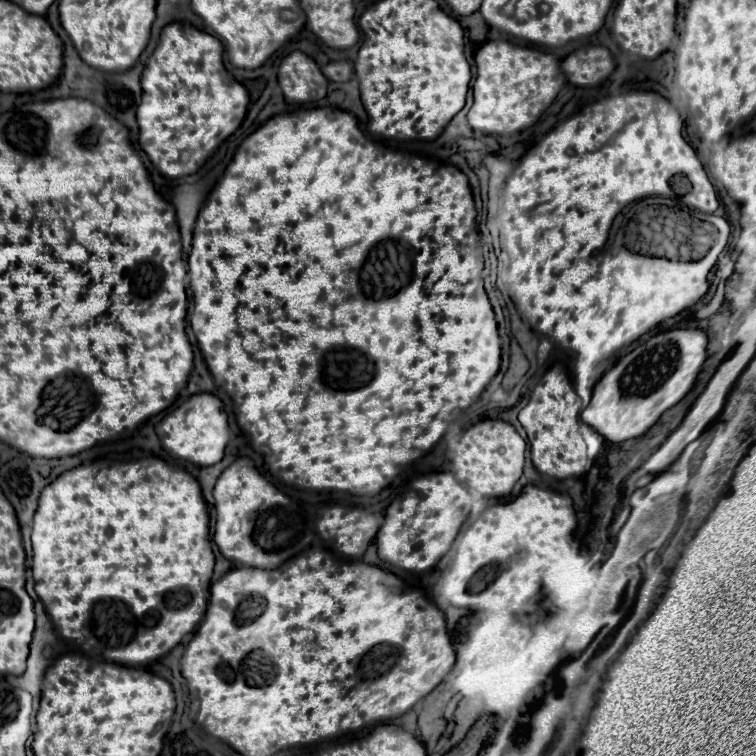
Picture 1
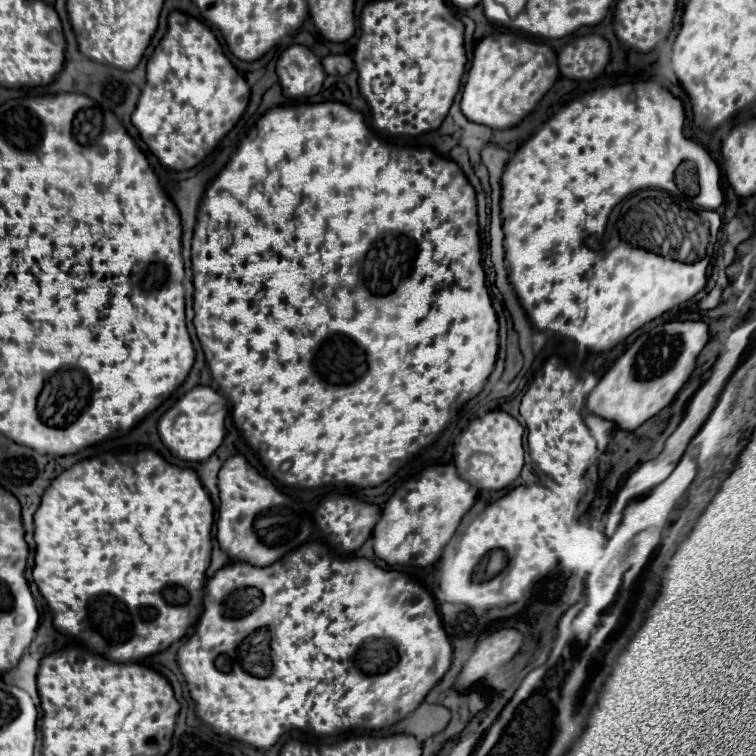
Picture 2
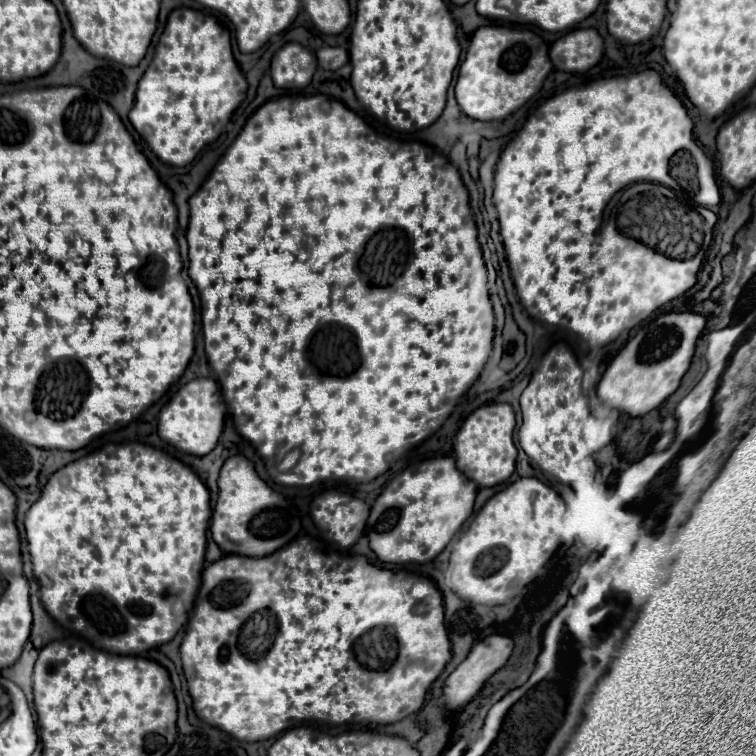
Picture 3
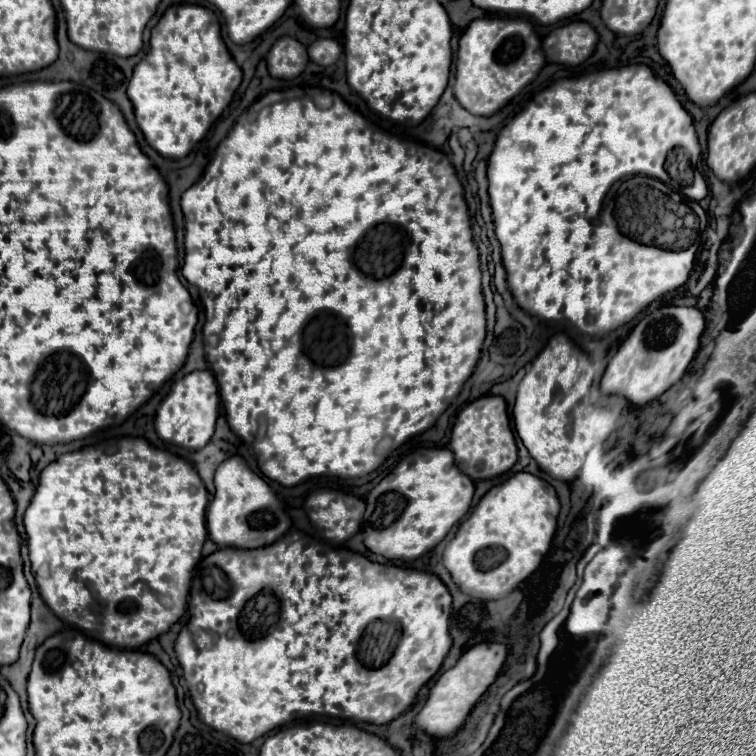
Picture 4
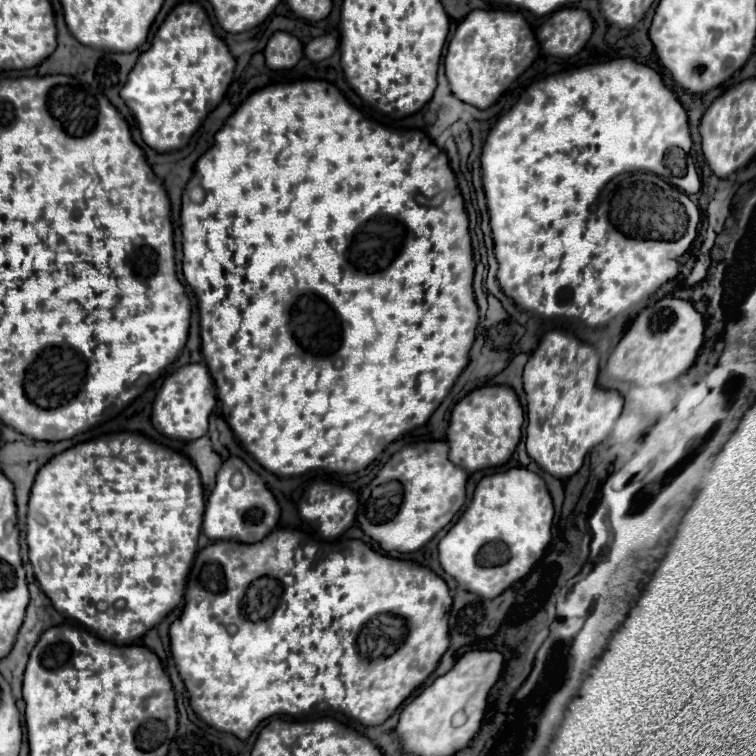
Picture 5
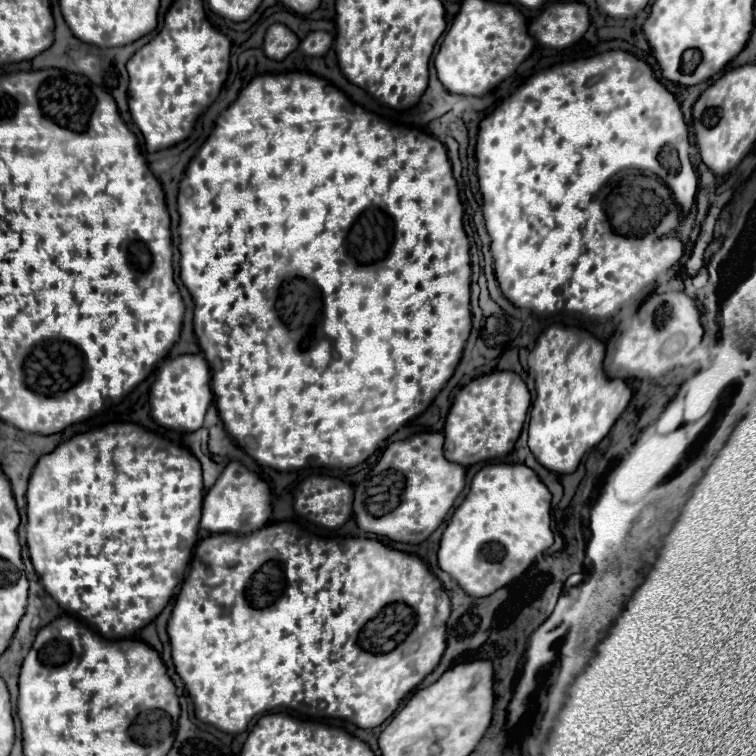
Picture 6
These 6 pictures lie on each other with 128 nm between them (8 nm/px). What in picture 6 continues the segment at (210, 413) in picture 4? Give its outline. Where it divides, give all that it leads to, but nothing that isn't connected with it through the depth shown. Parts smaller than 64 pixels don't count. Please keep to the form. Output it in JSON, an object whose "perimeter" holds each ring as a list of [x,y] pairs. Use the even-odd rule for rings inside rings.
{"perimeter":[[[184,354],[172,360],[164,360],[160,364],[156,382],[150,388],[150,406],[156,424],[168,430],[196,432],[204,424],[204,414],[210,402],[212,402],[210,368],[200,354]]]}

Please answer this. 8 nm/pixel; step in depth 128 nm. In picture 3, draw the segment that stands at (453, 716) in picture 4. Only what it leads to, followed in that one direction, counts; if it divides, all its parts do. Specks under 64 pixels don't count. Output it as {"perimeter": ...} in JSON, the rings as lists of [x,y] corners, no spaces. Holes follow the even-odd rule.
{"perimeter":[[[488,636],[488,640],[478,642],[468,658],[448,676],[444,686],[446,708],[460,708],[468,704],[484,686],[484,682],[506,664],[514,648],[512,638],[508,636]]]}

